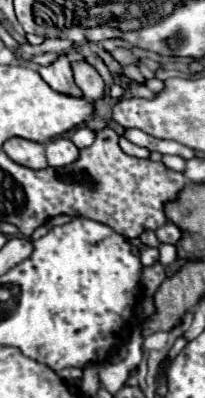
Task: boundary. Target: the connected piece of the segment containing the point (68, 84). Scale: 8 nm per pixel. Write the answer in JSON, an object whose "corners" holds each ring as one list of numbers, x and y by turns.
{"corners":[[60,55,56,61,52,61,50,65,36,65,34,67,42,79,54,89,54,91,60,91,60,93,66,93,66,95,76,95,80,97,82,91,76,87,74,83,74,77,72,77,72,69,70,69,70,61,66,55]]}

